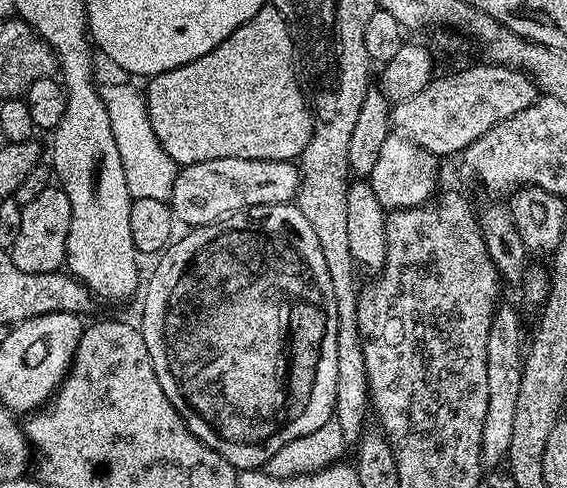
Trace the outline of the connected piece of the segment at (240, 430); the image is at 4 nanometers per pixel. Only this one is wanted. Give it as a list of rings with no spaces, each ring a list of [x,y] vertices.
[[[293,201],[247,208],[216,223],[194,227],[185,232],[187,233],[182,239],[180,236],[165,248],[156,260],[157,268],[154,269],[149,284],[146,287],[144,284],[145,304],[141,307],[139,320],[143,341],[147,341],[147,353],[151,353],[151,365],[155,369],[155,377],[159,377],[159,385],[163,385],[163,393],[183,417],[191,433],[195,433],[199,441],[215,449],[215,453],[222,455],[233,467],[261,469],[283,445],[314,432],[328,419],[334,418],[335,377],[339,368],[335,354],[337,306],[335,289],[331,287],[331,273],[327,273],[327,261],[323,261],[323,249],[319,245],[319,237],[315,237],[315,229],[311,229],[307,217],[303,217]]]

